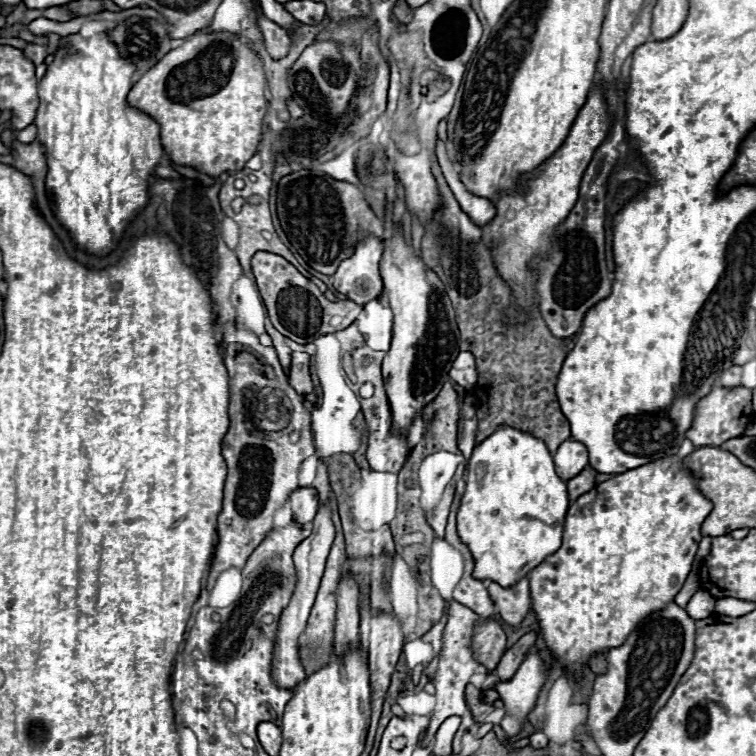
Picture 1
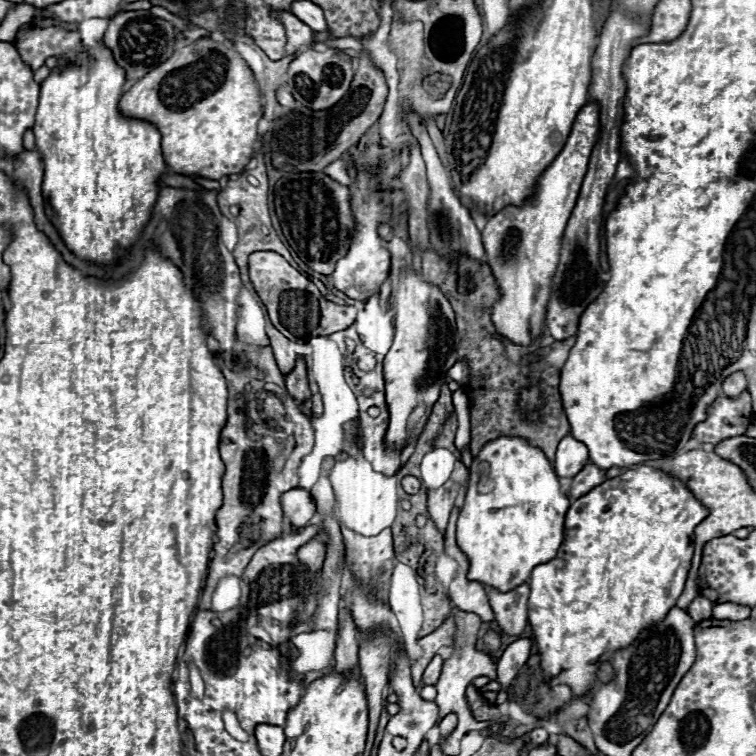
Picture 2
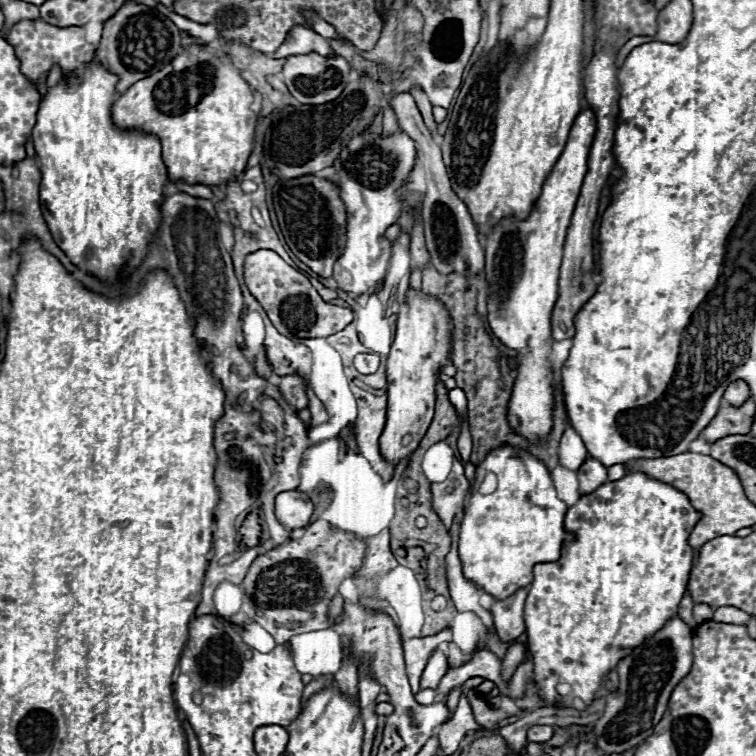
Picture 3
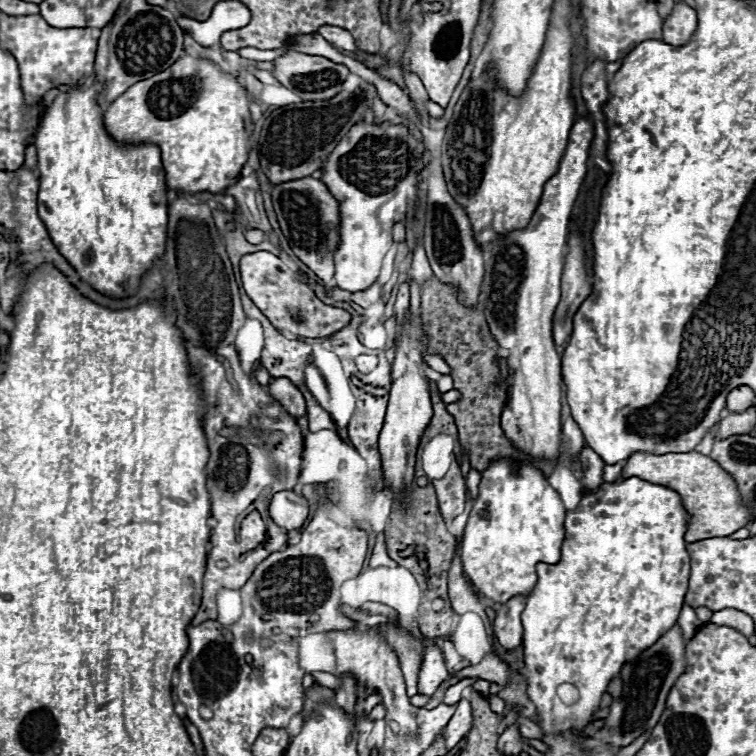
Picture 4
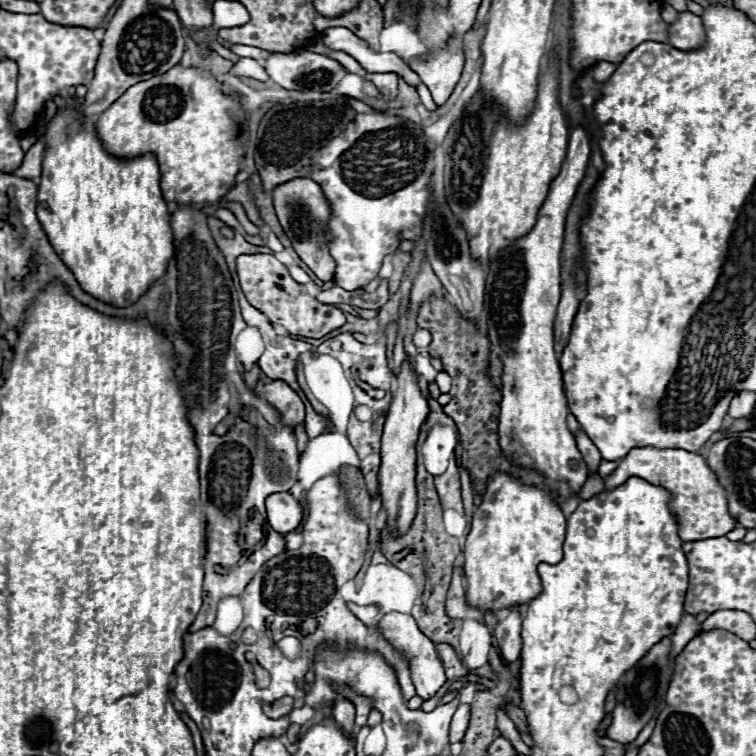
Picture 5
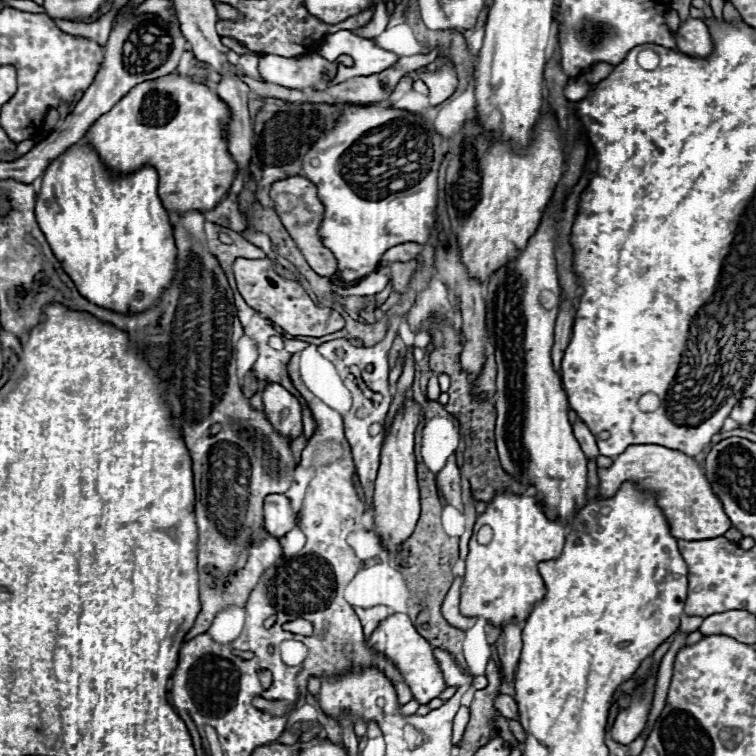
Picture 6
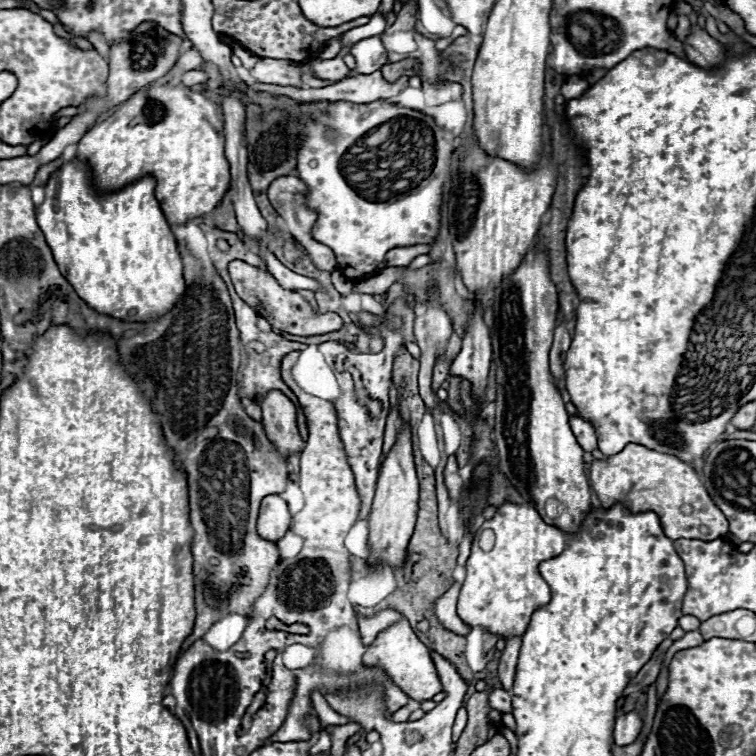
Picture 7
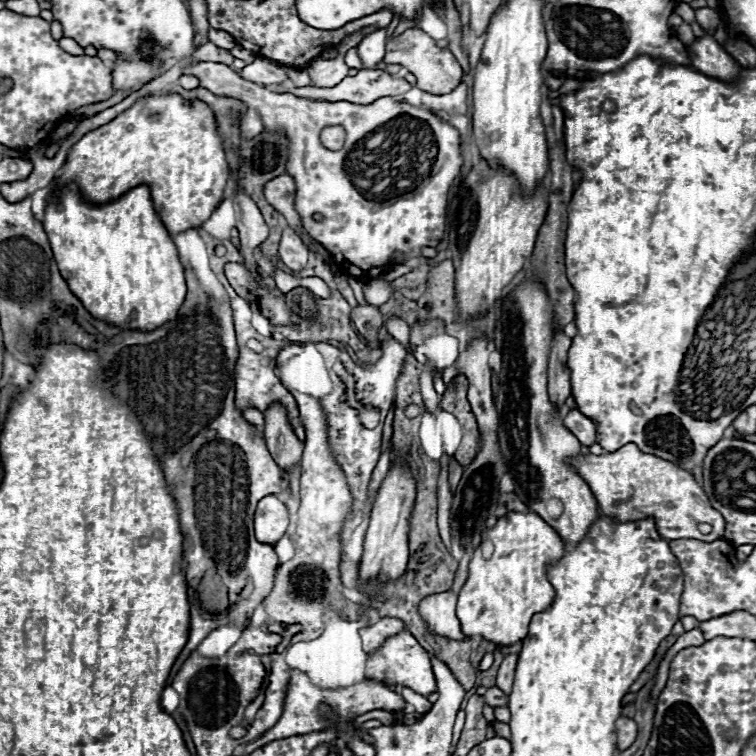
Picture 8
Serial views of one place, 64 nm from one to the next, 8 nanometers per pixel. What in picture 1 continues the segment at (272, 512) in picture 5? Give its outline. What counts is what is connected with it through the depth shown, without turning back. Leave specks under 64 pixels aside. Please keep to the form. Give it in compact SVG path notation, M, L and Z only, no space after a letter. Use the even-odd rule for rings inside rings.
M298 488L292 496L290 496L290 504L292 504L292 512L294 512L294 520L298 524L306 524L312 522L318 510L318 492L314 488Z

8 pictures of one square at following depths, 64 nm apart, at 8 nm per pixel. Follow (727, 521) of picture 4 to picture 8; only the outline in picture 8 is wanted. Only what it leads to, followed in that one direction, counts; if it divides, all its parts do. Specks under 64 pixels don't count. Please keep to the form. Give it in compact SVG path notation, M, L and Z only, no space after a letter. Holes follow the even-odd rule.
M626 444L612 454L578 456L576 460L572 460L572 466L588 482L600 504L600 510L610 518L626 522L652 516L664 540L678 540L678 536L690 536L696 540L710 542L724 536L726 522L722 514L710 506L708 496L694 480L694 476L684 468L678 468L678 464L670 460L644 454L636 444ZM700 524L710 524L712 532L702 534L698 530Z

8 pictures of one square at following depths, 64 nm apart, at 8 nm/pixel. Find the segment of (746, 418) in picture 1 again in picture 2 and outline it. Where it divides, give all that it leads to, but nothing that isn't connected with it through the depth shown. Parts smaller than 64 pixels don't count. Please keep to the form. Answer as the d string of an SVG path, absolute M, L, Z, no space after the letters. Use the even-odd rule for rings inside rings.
M748 390L736 398L720 394L710 404L706 420L702 420L694 428L692 438L696 438L702 444L720 444L726 438L744 436L752 420L754 418L752 418L752 404Z

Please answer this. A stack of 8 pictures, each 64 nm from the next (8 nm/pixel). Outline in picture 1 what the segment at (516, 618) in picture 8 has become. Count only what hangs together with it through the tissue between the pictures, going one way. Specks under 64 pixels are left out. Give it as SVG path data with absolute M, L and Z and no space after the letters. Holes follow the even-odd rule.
M500 424L482 444L474 446L468 460L468 480L466 492L458 510L458 534L464 544L468 544L474 556L474 576L480 580L494 580L508 588L536 568L546 556L554 554L562 544L562 524L568 512L568 492L566 482L554 472L554 460L536 436L522 432L518 428L506 428Z

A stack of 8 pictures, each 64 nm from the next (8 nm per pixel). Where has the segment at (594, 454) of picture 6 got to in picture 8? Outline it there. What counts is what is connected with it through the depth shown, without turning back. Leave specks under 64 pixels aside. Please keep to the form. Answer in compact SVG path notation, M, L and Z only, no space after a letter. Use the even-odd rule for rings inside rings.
M570 410L564 418L564 426L580 440L584 446L592 446L596 442L596 426L590 418L582 416L578 410Z

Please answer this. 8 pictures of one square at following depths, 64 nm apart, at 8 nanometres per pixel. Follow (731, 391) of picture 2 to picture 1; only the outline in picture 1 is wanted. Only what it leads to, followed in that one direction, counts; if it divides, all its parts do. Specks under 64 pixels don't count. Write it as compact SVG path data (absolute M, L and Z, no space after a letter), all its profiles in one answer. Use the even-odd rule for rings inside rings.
M734 366L722 372L720 382L724 388L734 388L734 386L740 386L740 376L742 376L742 366Z

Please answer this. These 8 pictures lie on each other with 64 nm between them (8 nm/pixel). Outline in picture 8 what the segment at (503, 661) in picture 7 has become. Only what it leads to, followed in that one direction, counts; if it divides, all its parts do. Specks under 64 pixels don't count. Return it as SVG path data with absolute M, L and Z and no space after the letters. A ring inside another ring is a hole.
M504 654L504 660L502 660L502 664L500 664L496 686L498 686L504 694L510 694L510 690L512 690L516 660L518 660L518 654Z

